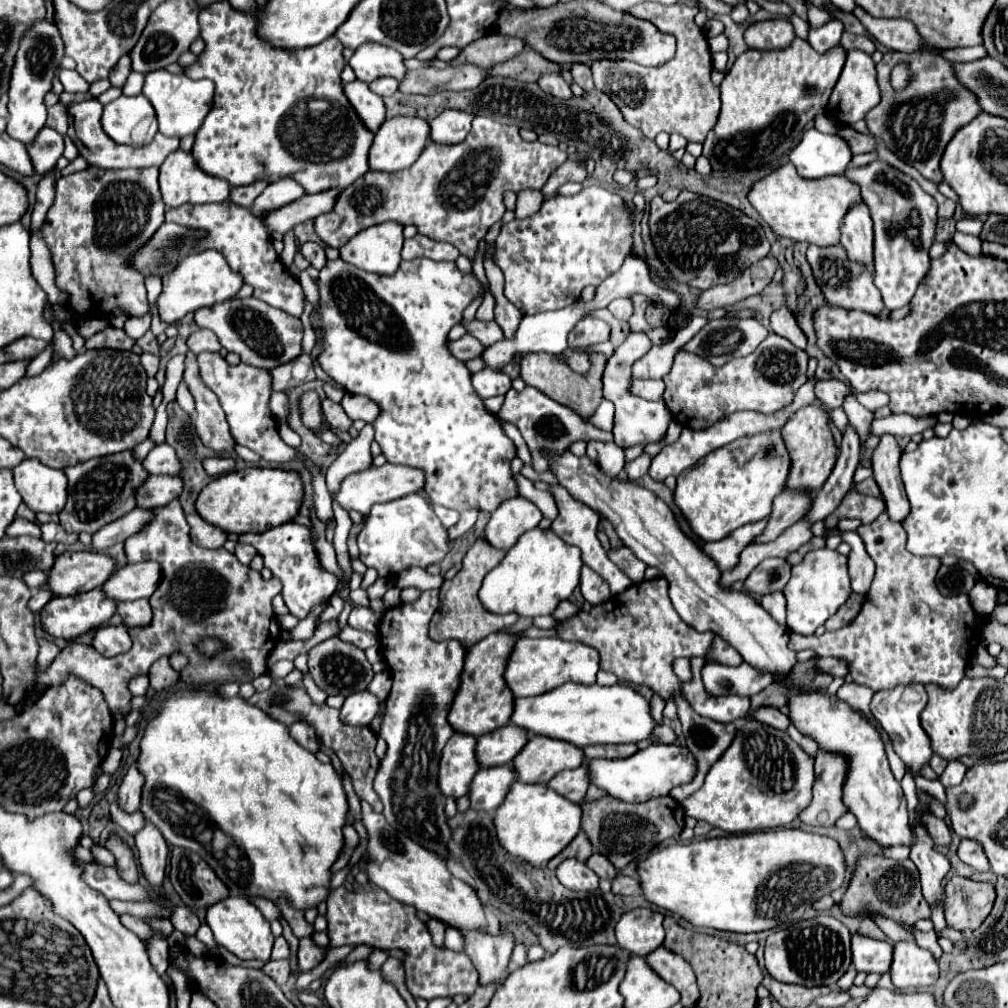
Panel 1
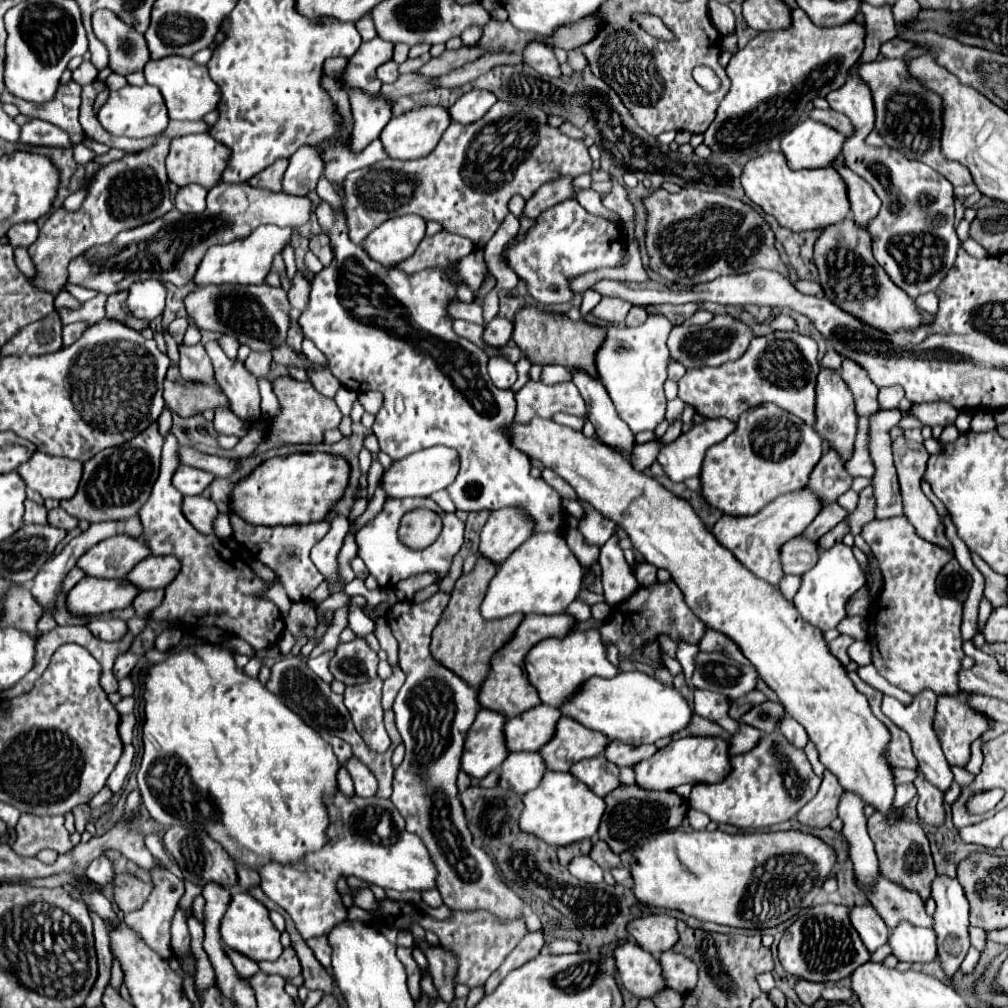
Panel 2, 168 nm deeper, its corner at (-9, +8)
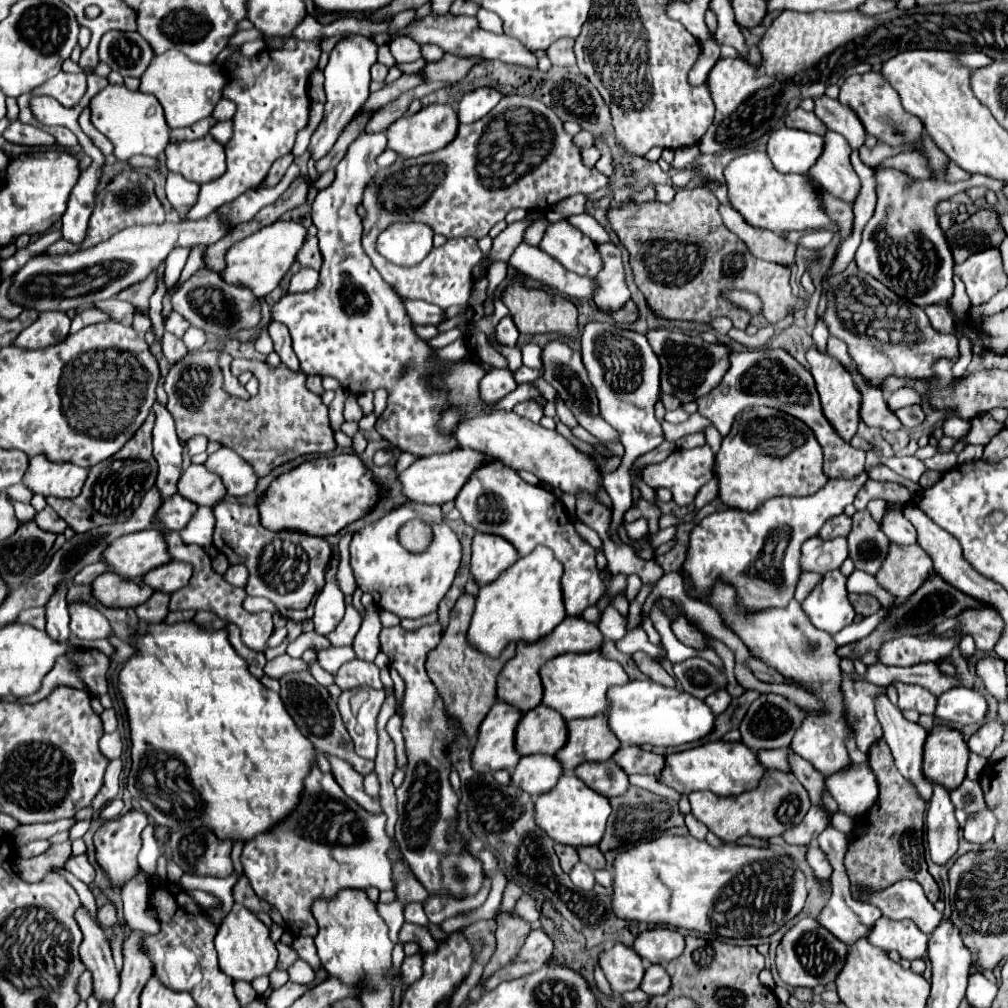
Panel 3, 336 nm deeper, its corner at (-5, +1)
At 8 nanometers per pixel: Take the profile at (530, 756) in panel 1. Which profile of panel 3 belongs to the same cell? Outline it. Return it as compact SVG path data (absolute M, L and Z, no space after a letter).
M606 714L576 718L568 722L568 742L556 752L564 772L572 772L582 762L602 762L612 758L620 746L618 738L606 726Z

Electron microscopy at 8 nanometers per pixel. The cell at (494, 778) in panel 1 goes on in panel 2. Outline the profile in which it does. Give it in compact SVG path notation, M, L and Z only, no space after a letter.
M536 751L510 753L500 767L500 785L518 795L524 795L526 791L538 787L546 769L548 767L544 759Z

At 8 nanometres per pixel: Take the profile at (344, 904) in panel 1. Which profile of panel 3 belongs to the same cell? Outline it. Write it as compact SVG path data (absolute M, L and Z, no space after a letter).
M522 896L510 914L518 916L518 918L522 918L526 922L538 920L538 910L536 910L536 904L534 904L534 900L530 896Z

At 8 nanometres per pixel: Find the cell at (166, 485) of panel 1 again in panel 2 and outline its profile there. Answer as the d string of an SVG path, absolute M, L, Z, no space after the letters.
M180 465L178 471L176 471L174 477L172 477L172 485L174 485L182 495L200 495L214 479L216 479L216 477L210 475L208 471Z

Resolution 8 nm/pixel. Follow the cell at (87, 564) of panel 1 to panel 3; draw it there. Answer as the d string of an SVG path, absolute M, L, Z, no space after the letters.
M154 528L114 540L104 550L108 570L122 578L140 578L148 570L170 562L166 542Z

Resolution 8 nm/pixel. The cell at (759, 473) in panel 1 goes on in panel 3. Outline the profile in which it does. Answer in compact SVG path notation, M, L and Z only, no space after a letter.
M756 406L736 416L730 434L722 440L722 448L716 454L714 474L718 478L718 498L728 508L738 510L758 510L766 500L780 494L808 496L828 482L822 474L822 448L818 446L812 430L804 422L798 422L798 418L766 406Z

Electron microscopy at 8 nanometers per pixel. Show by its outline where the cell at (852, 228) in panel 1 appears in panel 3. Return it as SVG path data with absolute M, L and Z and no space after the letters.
M828 132L824 136L826 150L818 158L818 162L810 168L810 176L826 188L832 196L854 204L860 194L860 178L856 176L850 164L850 146L848 142L836 134Z

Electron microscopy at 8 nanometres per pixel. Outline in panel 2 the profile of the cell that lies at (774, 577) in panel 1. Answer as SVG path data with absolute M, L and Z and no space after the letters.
M796 537L782 547L782 567L786 575L804 575L818 563L818 541Z

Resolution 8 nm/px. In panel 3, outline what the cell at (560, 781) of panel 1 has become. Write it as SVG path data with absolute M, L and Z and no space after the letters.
M612 760L606 762L584 762L580 764L574 774L594 792L612 798L620 796L628 790L628 776L622 768L618 768Z

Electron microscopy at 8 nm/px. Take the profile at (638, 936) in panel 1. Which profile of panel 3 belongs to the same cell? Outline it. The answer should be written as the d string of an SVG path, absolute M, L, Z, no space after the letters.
M652 928L634 940L634 950L650 964L666 964L684 950L684 936L668 928Z

